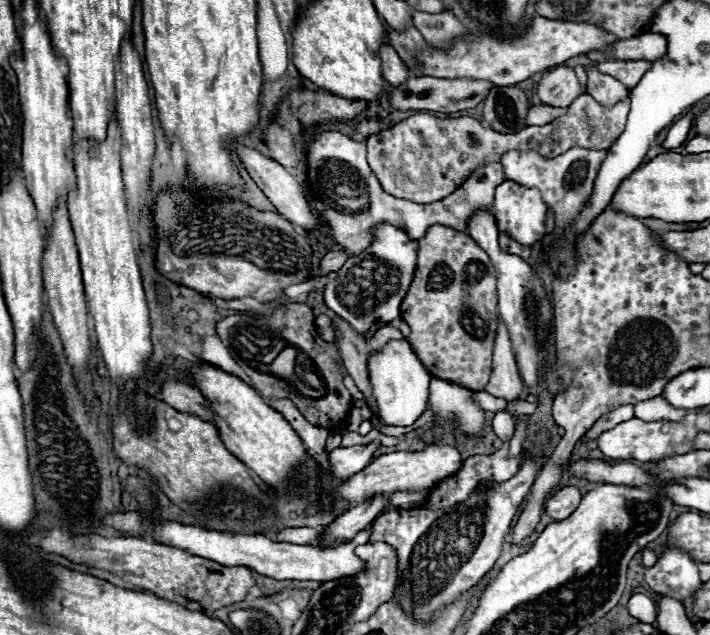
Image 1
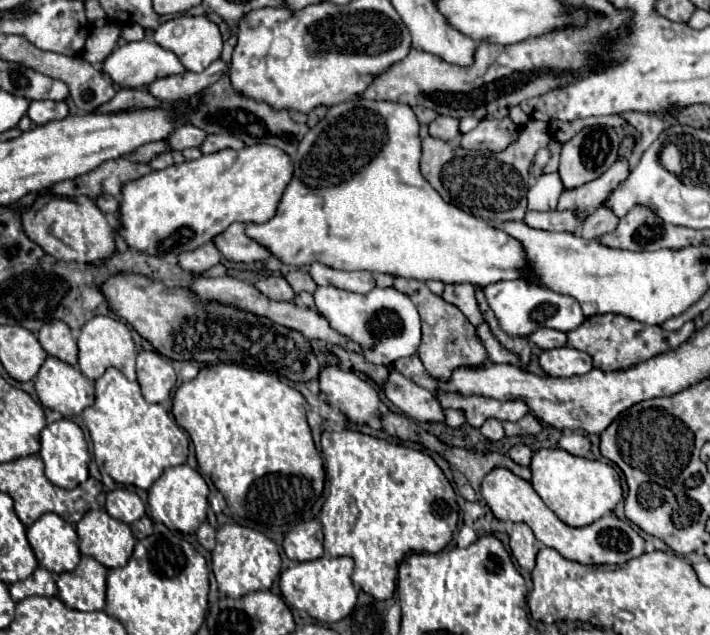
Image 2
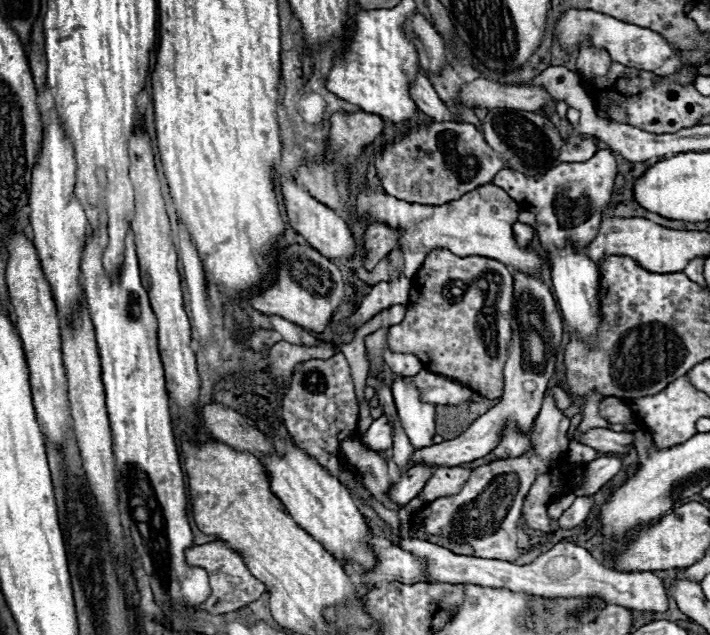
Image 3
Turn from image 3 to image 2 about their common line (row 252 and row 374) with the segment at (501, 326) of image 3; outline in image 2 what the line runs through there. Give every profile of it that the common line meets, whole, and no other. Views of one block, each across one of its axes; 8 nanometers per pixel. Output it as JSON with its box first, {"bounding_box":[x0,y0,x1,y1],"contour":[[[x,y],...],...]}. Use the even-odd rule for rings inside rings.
{"bounding_box":[392,278,488,380],"contour":[[[394,278],[392,284],[402,294],[408,294],[408,298],[416,304],[420,320],[422,320],[422,344],[418,348],[418,356],[428,370],[428,374],[436,380],[450,380],[452,372],[456,368],[476,368],[488,362],[488,352],[484,350],[484,344],[480,342],[476,334],[476,326],[468,322],[468,318],[454,306],[448,304],[442,296],[436,296],[428,290],[428,286],[420,280],[408,280],[408,278]]]}

